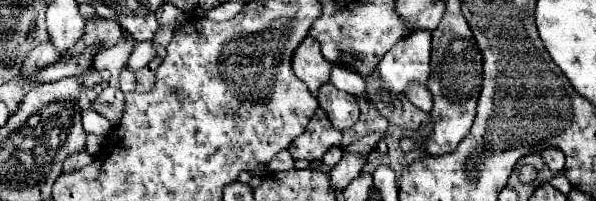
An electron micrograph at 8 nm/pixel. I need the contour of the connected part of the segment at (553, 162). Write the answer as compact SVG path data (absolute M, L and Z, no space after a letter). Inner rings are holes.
M547 147L541 151L541 157L545 161L545 165L551 169L551 171L561 171L565 167L565 155L561 153L561 149L557 147Z

